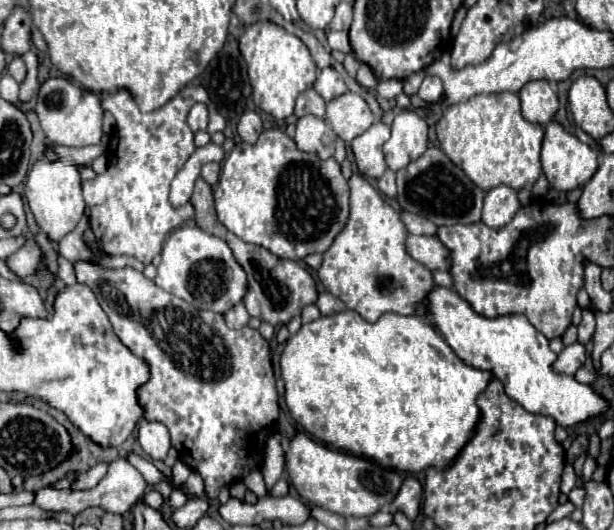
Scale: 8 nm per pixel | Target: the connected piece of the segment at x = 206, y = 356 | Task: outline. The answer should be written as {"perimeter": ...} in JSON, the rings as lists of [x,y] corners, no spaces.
{"perimeter":[[[79,260],[75,262],[75,274],[79,284],[87,284],[105,314],[109,316],[119,340],[135,354],[149,362],[151,378],[137,390],[139,402],[145,408],[143,418],[149,422],[161,422],[169,428],[171,444],[177,448],[181,462],[199,472],[205,480],[205,492],[209,498],[217,498],[217,490],[235,480],[243,480],[249,470],[261,468],[267,432],[279,418],[275,374],[271,366],[271,350],[267,340],[253,328],[231,330],[221,314],[211,310],[199,310],[177,296],[155,286],[143,272],[133,268],[109,270],[99,264]]]}

